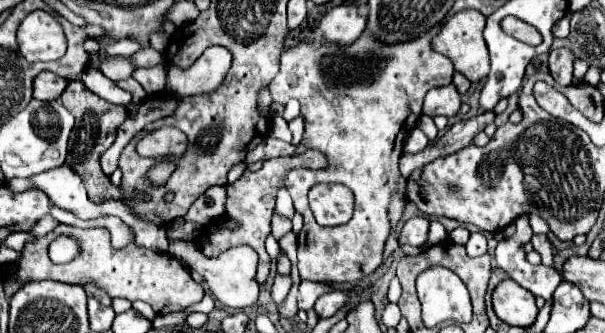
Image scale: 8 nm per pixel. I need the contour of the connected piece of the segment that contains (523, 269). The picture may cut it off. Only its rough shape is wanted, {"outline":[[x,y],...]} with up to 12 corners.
{"outline":[[499,241],[495,261],[535,297],[553,301],[555,267],[527,263],[521,241]]}

